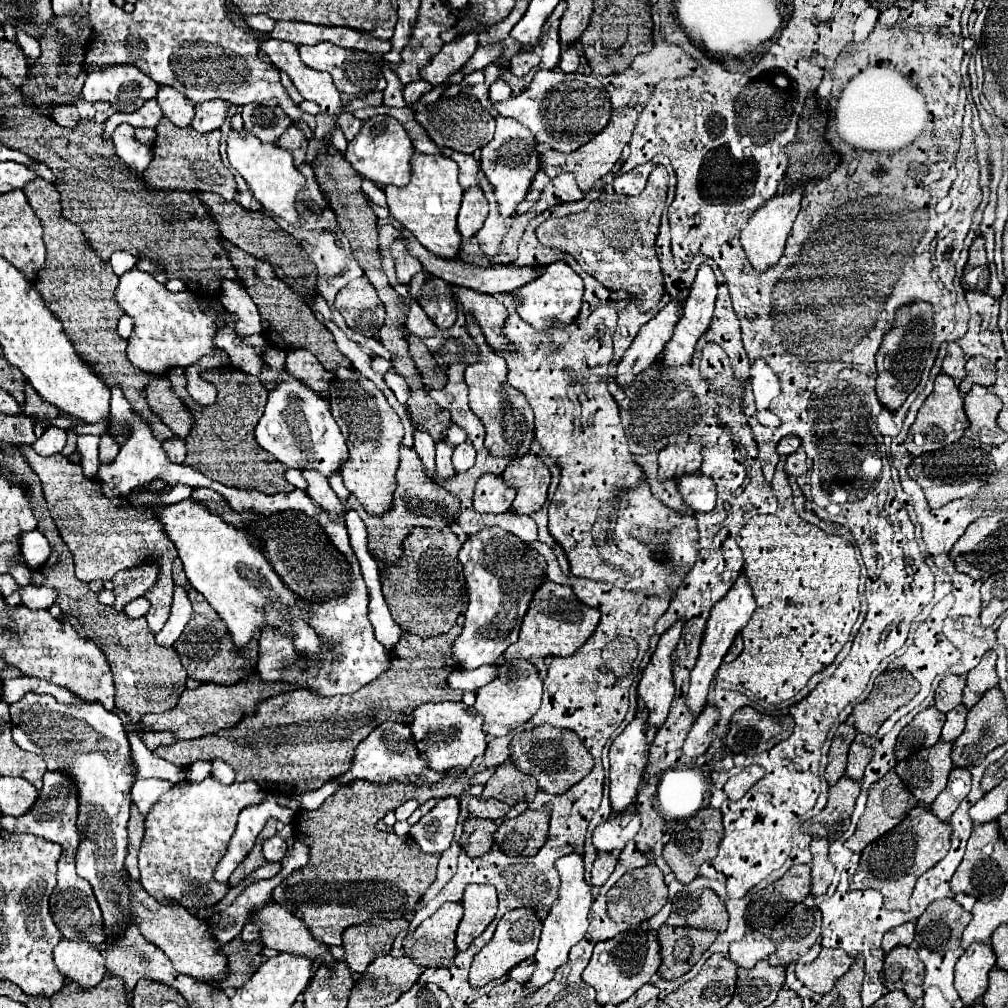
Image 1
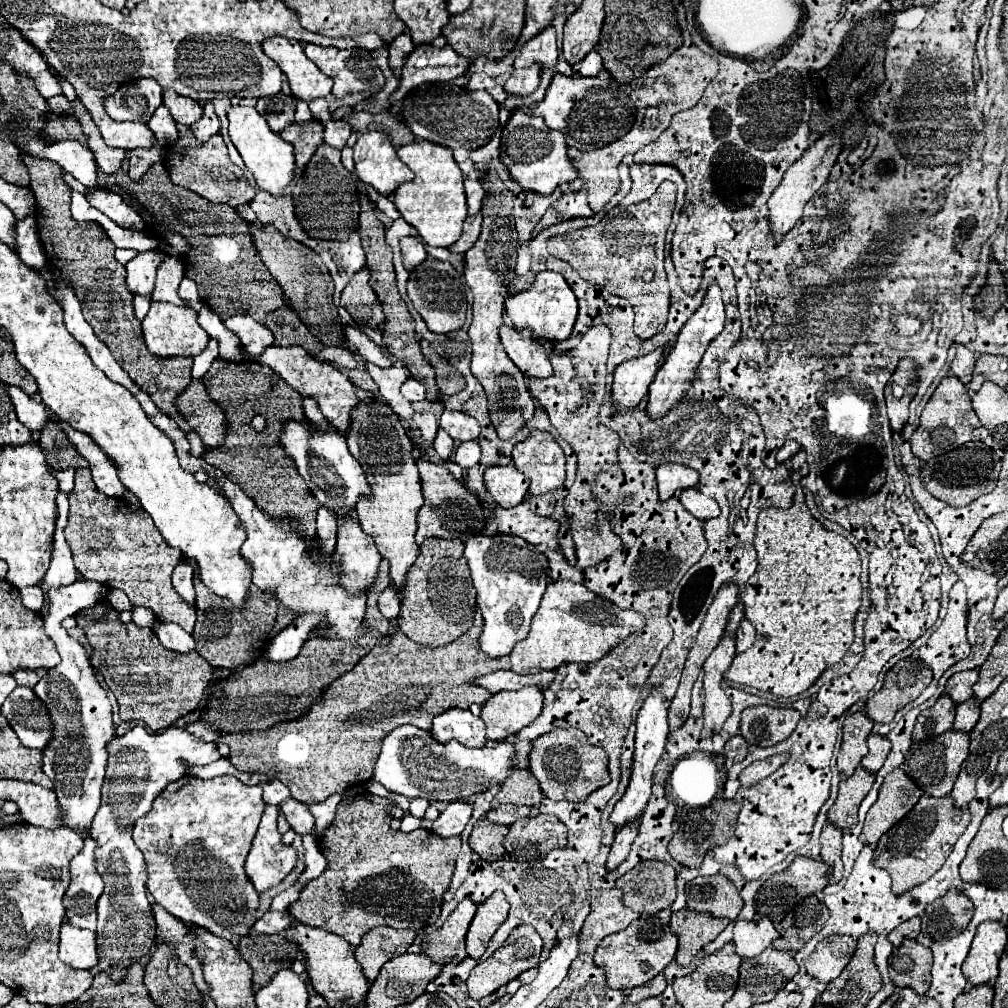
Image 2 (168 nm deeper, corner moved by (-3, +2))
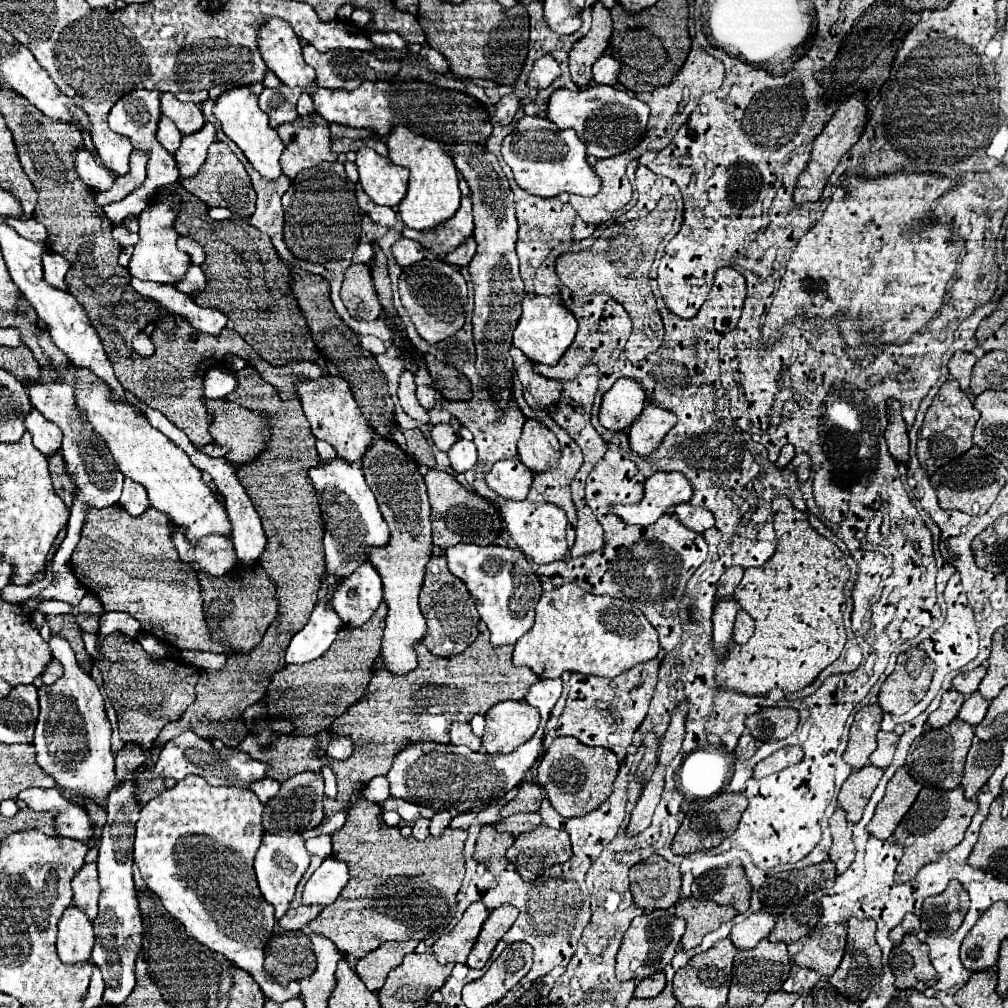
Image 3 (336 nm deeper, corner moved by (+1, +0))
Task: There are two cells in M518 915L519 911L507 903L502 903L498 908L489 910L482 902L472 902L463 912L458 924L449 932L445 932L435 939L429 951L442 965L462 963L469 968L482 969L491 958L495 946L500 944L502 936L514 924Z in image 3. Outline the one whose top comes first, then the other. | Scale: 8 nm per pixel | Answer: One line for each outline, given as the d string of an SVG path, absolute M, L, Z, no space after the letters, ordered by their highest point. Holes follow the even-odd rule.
M472 902L463 912L458 924L435 939L429 951L442 965L465 964L478 938L482 923L487 917L489 917L489 908L486 908L482 902Z
M502 903L498 908L489 910L489 917L482 923L478 938L465 963L469 968L482 969L491 958L495 946L500 944L502 936L514 924L519 911L512 905Z

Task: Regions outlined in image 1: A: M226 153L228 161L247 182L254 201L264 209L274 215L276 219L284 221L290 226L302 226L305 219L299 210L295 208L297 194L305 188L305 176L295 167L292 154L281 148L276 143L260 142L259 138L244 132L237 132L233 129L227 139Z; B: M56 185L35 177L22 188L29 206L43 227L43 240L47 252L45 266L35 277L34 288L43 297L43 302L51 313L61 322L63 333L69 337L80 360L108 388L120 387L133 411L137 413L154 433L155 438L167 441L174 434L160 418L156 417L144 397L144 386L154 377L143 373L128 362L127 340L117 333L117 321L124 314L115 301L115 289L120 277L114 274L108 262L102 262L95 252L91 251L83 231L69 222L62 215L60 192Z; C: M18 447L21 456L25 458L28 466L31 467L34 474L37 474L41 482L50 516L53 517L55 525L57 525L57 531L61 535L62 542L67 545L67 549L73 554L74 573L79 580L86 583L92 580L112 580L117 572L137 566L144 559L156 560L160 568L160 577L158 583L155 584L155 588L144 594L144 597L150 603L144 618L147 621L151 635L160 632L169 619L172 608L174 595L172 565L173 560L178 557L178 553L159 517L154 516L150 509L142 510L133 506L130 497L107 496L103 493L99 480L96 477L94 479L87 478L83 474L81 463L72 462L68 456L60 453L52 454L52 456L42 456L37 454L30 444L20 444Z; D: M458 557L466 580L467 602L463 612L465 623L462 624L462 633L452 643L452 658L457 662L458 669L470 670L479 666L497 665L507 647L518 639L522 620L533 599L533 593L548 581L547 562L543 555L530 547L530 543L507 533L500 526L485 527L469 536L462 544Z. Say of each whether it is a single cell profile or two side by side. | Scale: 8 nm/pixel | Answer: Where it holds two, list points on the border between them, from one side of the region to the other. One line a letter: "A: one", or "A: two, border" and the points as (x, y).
A: one
B: one
C: one
D: one

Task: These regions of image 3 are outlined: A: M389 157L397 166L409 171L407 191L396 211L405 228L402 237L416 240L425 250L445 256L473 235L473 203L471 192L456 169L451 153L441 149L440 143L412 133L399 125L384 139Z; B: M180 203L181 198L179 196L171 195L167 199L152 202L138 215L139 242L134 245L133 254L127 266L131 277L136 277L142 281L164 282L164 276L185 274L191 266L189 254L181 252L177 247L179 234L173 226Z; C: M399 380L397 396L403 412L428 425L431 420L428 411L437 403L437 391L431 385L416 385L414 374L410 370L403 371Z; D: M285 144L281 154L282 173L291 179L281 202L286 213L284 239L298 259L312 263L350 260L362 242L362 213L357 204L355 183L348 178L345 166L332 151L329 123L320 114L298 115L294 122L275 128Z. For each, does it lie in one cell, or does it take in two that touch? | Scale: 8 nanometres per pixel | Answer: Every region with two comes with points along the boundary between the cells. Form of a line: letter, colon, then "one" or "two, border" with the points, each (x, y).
A: two, border (460, 176), (458, 178), (460, 203), (458, 209), (451, 217), (429, 229), (405, 227)
B: one
C: two, border (417, 385), (414, 391), (415, 397), (427, 411)
D: two, border (335, 161), (324, 160), (300, 170), (291, 179)

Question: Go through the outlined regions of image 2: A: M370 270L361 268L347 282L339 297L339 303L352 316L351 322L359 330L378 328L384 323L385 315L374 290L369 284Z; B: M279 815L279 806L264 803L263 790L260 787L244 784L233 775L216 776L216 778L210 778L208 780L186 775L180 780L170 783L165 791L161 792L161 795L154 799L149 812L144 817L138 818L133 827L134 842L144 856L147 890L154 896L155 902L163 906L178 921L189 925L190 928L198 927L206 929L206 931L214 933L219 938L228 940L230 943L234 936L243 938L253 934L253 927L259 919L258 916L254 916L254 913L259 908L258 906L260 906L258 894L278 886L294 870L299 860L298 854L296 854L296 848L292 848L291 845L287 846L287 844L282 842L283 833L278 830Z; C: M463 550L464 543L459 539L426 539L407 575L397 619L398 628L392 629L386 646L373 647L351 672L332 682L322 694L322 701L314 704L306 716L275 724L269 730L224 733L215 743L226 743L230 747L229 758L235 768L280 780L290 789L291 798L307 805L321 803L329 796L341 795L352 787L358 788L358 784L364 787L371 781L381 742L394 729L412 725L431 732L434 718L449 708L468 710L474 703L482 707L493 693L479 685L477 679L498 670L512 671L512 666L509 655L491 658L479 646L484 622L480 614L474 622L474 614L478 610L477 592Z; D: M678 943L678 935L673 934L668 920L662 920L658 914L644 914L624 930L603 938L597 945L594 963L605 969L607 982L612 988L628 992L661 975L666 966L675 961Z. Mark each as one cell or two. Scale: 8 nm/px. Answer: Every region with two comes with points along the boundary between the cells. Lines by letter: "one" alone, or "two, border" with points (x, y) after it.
A: one
B: two, border (267, 805), (259, 819), (244, 863), (244, 871), (258, 893)
C: two, border (474, 622), (458, 639), (437, 647), (426, 646), (414, 641), (398, 626)
D: one

